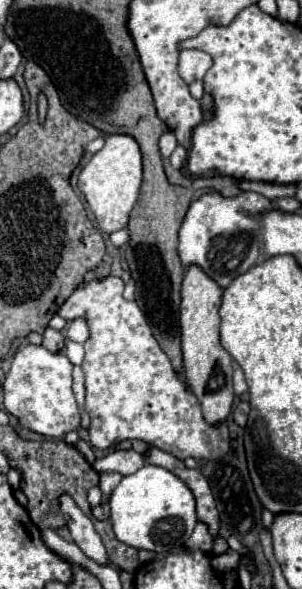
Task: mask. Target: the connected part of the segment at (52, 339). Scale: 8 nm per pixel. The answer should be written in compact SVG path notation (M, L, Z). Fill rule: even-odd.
M47 327L45 333L43 333L43 347L49 349L49 351L63 351L63 347L65 347L63 333Z

